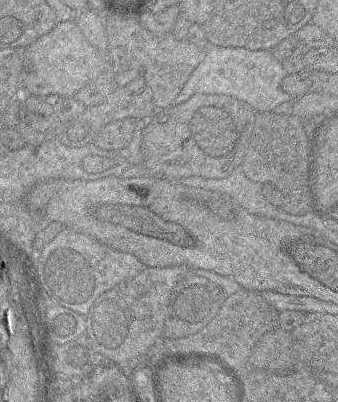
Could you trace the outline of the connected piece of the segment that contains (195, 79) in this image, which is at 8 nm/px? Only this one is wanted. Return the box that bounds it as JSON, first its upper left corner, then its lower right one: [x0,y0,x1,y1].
[172,43,292,112]

